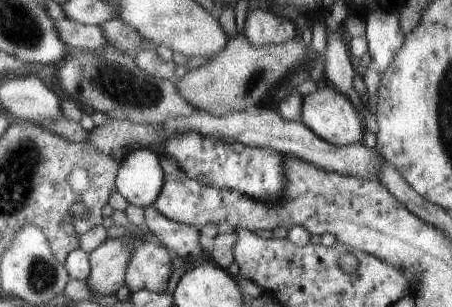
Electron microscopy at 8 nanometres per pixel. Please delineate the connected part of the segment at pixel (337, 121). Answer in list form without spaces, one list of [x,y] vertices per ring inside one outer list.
[[[325,87],[317,89],[311,95],[303,96],[302,115],[303,123],[316,137],[327,141],[333,146],[347,147],[370,143],[371,139],[366,133],[363,120],[359,118],[350,99],[337,89]]]

